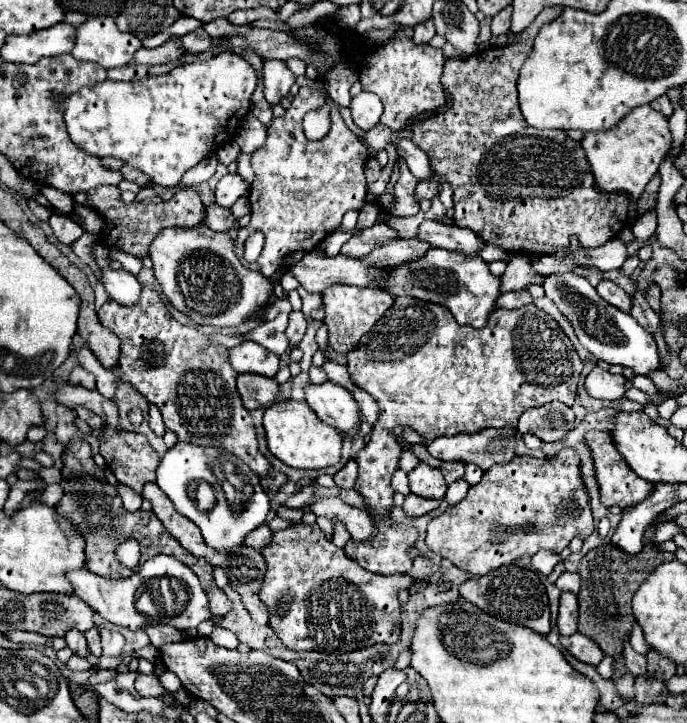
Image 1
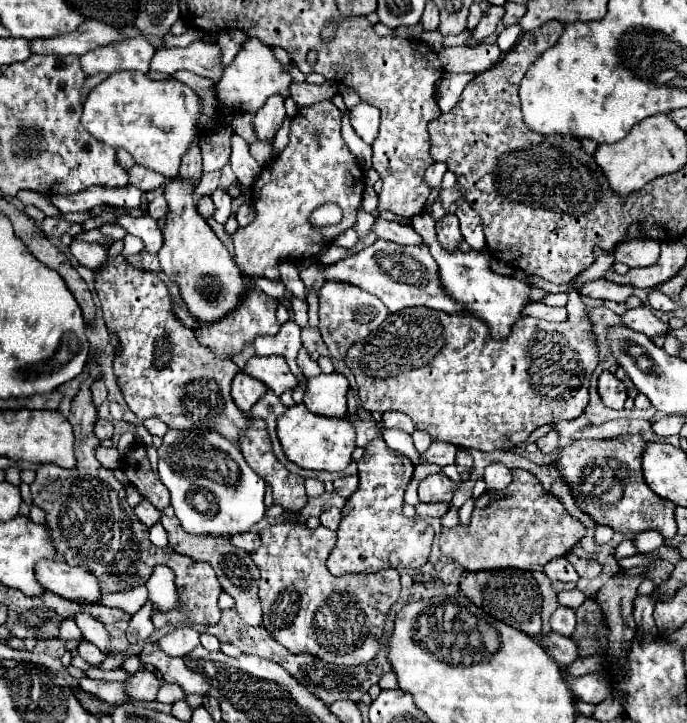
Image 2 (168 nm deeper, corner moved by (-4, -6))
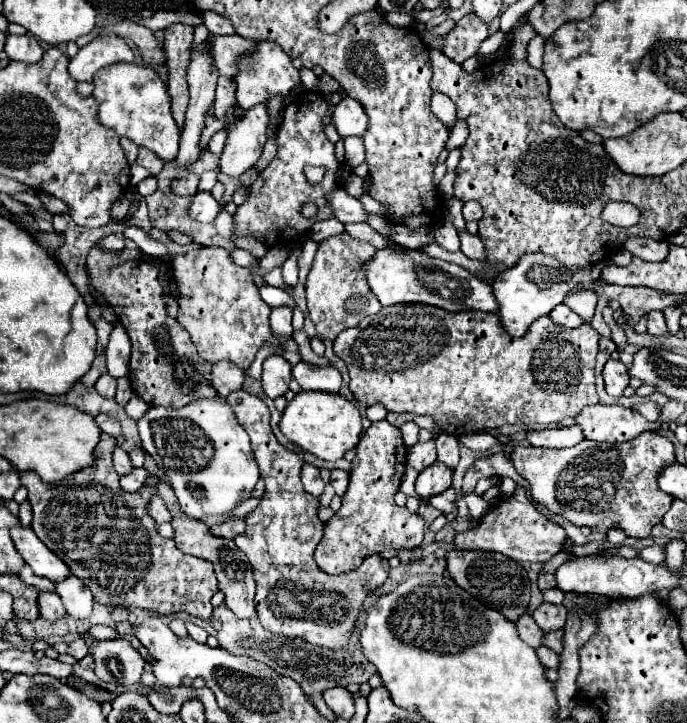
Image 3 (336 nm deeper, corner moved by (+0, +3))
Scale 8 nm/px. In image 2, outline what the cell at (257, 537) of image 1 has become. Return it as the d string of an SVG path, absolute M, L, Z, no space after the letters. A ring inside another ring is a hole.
M249 531L249 533L241 533L241 535L231 537L231 543L233 543L235 547L247 551L247 553L253 553L253 551L261 545L261 539L259 539L257 533L251 533L251 531Z

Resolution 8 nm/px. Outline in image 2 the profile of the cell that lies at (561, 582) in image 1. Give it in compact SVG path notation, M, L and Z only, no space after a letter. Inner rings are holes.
M571 589L571 591L559 593L557 599L559 599L559 605L567 605L567 607L577 609L577 607L585 601L585 595L583 595L583 591L579 591L579 589Z

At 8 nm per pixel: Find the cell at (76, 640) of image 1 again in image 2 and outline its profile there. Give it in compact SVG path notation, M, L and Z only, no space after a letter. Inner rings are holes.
M67 619L67 621L61 623L61 633L59 633L59 637L65 639L65 641L69 641L69 639L81 641L81 639L83 639L83 637L81 637L81 629L77 629L77 623L75 623L73 619Z

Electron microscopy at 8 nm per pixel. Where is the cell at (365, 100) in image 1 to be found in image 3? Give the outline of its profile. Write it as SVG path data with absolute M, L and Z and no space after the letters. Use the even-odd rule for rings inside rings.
M343 98L331 112L333 118L333 126L337 128L341 138L347 136L363 136L363 132L367 130L367 114L365 108L361 104L357 104L357 100L353 98Z

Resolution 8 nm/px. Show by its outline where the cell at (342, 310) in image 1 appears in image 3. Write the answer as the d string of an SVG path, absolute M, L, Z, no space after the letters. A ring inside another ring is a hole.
M347 232L325 238L319 244L305 288L307 288L309 316L321 338L335 340L335 336L341 330L357 326L365 316L377 314L381 310L379 300L373 296L365 280L365 274L361 272L361 264L365 264L365 260L371 260L373 252L377 250L369 242L355 240Z

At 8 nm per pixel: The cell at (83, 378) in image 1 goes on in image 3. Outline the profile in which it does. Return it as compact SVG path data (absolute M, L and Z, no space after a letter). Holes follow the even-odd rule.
M103 374L97 384L95 384L97 392L105 398L115 398L115 392L117 392L117 384L115 384L115 378L111 378L109 374Z

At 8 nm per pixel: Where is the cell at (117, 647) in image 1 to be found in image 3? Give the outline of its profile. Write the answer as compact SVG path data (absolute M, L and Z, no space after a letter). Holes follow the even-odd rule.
M69 574L65 580L55 582L55 592L61 596L67 614L73 618L87 618L91 614L93 594L75 574Z

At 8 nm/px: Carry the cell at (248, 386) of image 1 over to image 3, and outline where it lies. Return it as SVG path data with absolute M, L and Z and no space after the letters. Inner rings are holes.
M221 360L221 362L211 364L211 384L219 396L225 398L231 392L241 390L243 380L245 380L245 372L241 368L237 368L233 362Z

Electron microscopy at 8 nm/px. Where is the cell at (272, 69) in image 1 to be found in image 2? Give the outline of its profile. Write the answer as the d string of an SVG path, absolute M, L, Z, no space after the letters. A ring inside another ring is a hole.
M269 97L269 101L255 113L255 131L259 139L273 139L285 119L285 97Z

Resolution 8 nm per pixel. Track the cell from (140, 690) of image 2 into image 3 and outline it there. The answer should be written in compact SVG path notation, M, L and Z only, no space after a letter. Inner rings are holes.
M109 640L109 642L93 642L89 646L89 654L95 660L93 672L111 684L131 686L139 682L145 660L127 640Z

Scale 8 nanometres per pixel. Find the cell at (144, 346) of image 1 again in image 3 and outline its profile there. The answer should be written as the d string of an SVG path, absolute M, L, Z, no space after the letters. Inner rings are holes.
M93 246L87 258L87 274L93 286L103 294L123 294L113 308L125 326L133 350L131 350L131 380L135 394L151 406L187 406L197 398L215 398L217 392L209 384L211 364L201 360L189 332L181 328L175 318L167 316L163 302L163 288L159 284L159 268L149 260L121 260L117 252L103 252Z

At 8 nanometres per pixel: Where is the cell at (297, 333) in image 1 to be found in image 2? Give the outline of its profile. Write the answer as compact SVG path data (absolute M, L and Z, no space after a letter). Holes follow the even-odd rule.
M291 297L291 305L293 305L293 321L301 329L307 327L307 301L305 299L297 299L297 297Z

